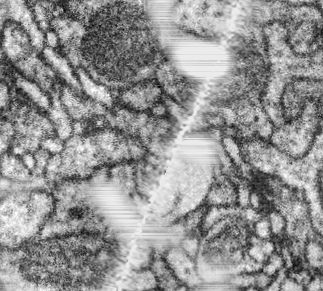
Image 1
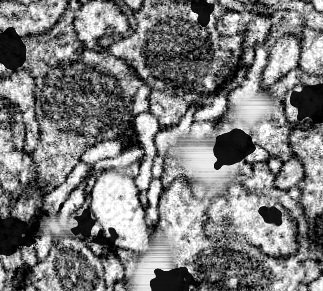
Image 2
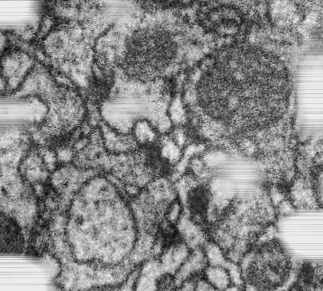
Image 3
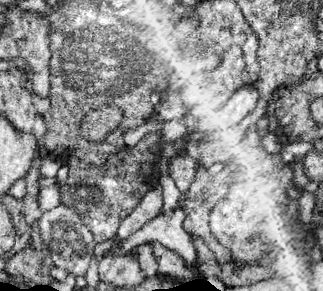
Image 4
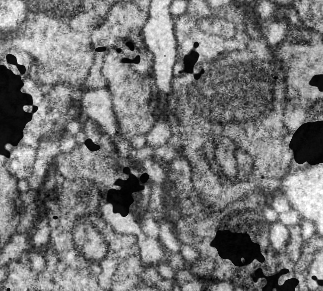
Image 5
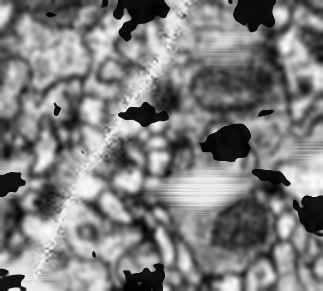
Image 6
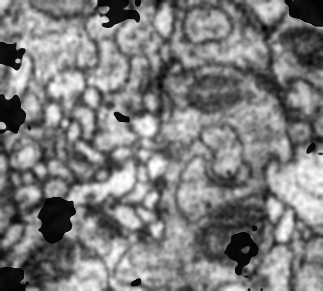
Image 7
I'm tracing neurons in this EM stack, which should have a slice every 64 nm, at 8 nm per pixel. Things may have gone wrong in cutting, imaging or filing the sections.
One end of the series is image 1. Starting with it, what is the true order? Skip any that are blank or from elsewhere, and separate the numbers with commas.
1, 2, 3, 4, 5, 6, 7

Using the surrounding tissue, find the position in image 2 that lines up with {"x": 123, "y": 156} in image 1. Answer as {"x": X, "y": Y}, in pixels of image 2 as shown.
{"x": 176, "y": 167}

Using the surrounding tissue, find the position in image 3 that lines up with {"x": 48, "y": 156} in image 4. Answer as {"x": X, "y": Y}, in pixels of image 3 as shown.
{"x": 293, "y": 184}

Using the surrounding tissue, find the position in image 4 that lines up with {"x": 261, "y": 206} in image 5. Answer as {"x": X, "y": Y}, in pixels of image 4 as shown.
{"x": 67, "y": 170}

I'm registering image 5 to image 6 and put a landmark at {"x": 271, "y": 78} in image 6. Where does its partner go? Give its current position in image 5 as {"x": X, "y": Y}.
{"x": 267, "y": 85}

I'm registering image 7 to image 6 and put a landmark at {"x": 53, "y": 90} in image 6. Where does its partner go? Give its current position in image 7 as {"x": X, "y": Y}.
{"x": 57, "y": 83}

